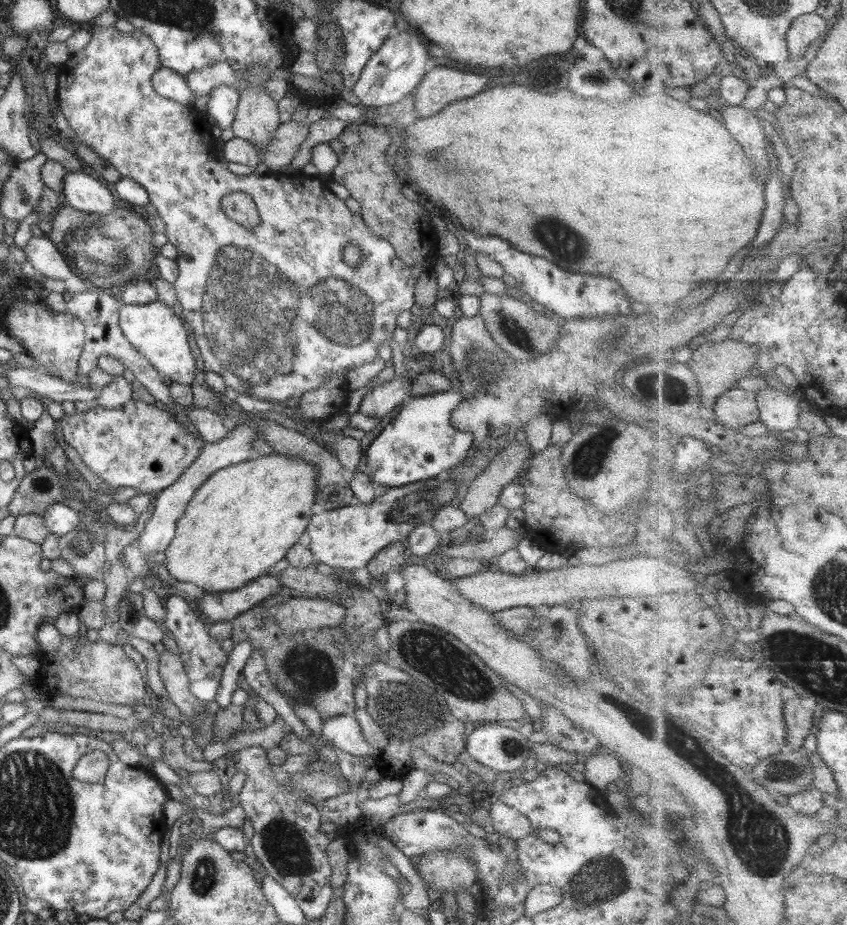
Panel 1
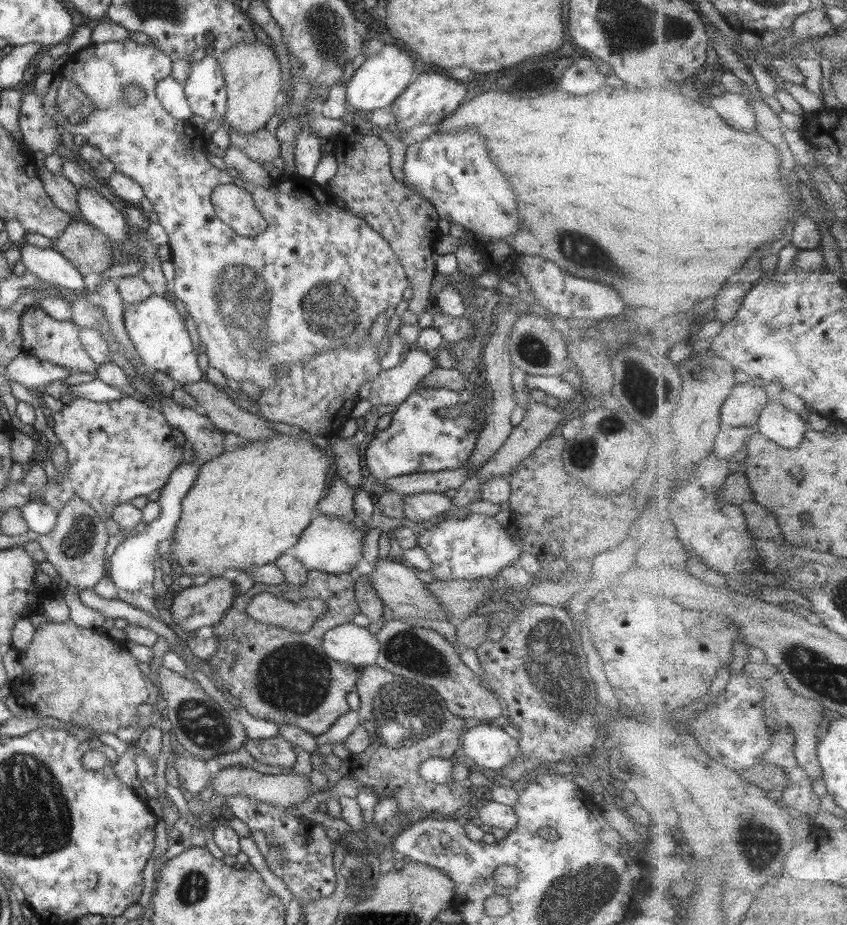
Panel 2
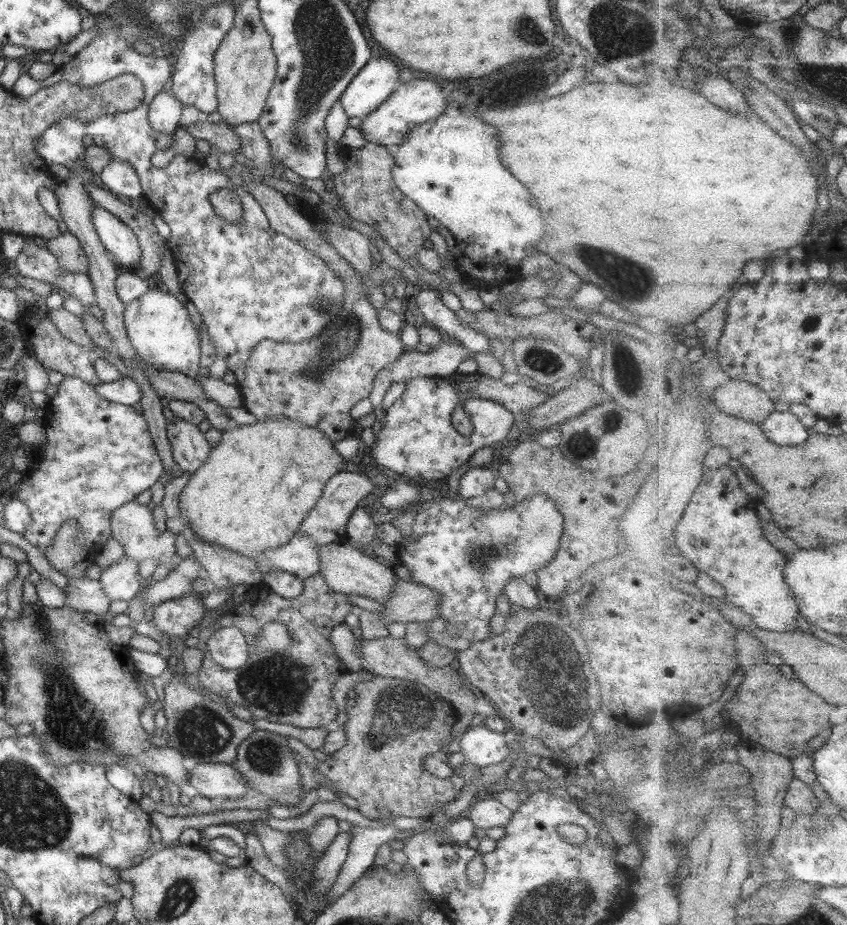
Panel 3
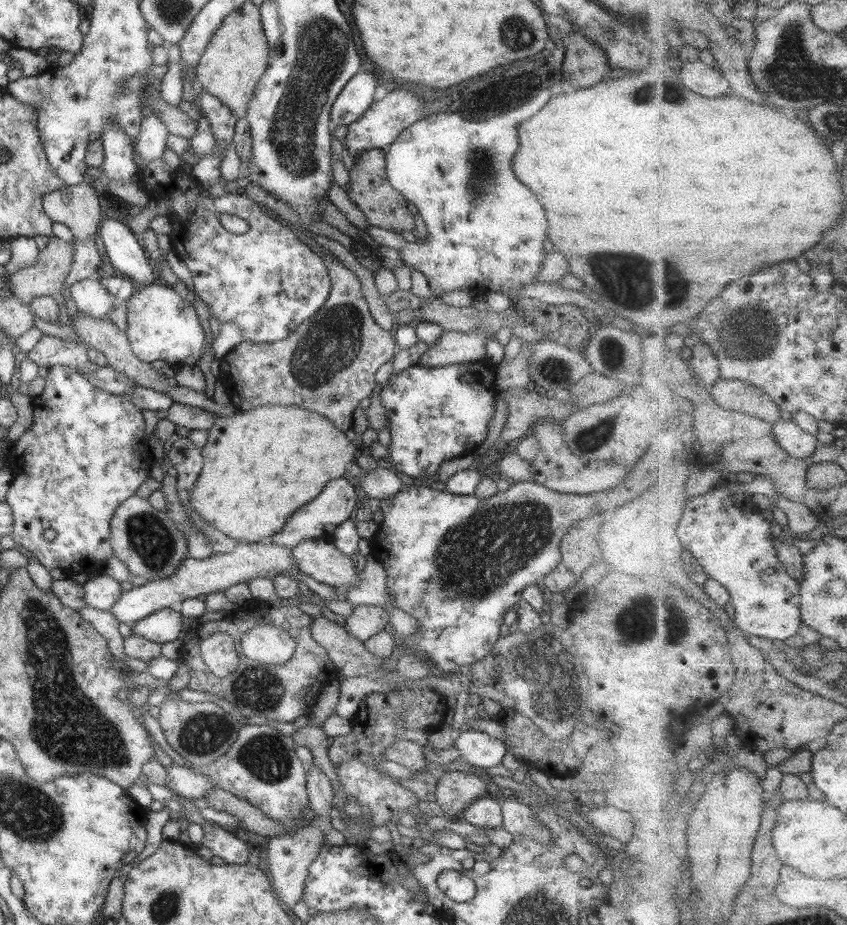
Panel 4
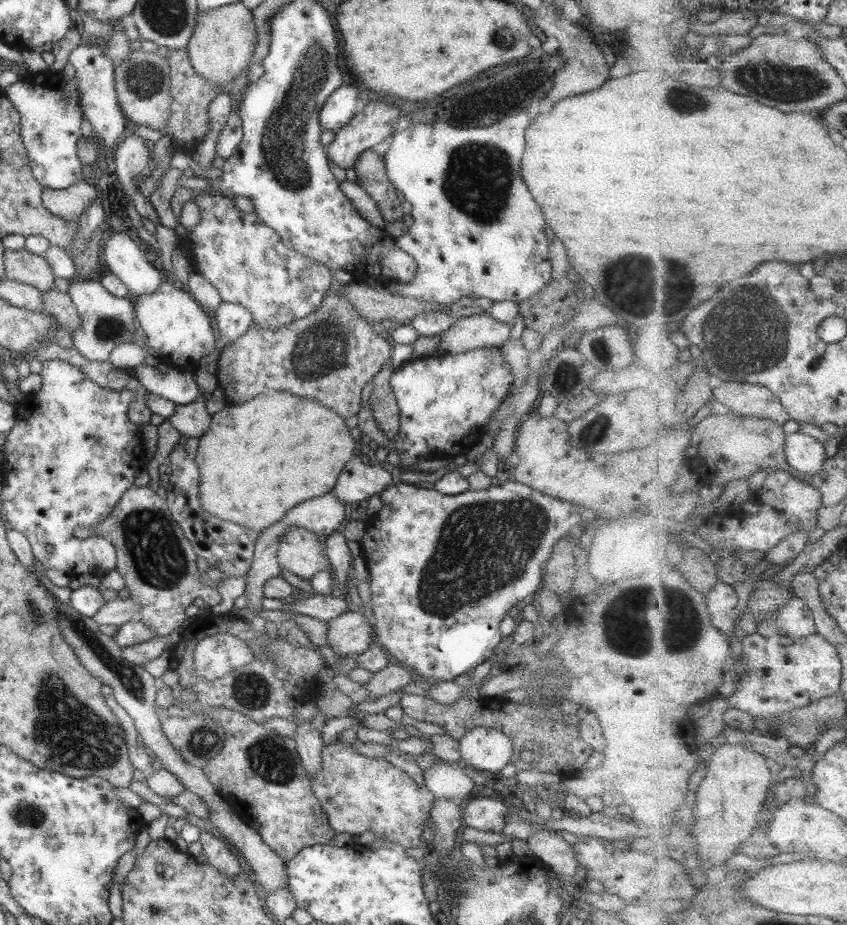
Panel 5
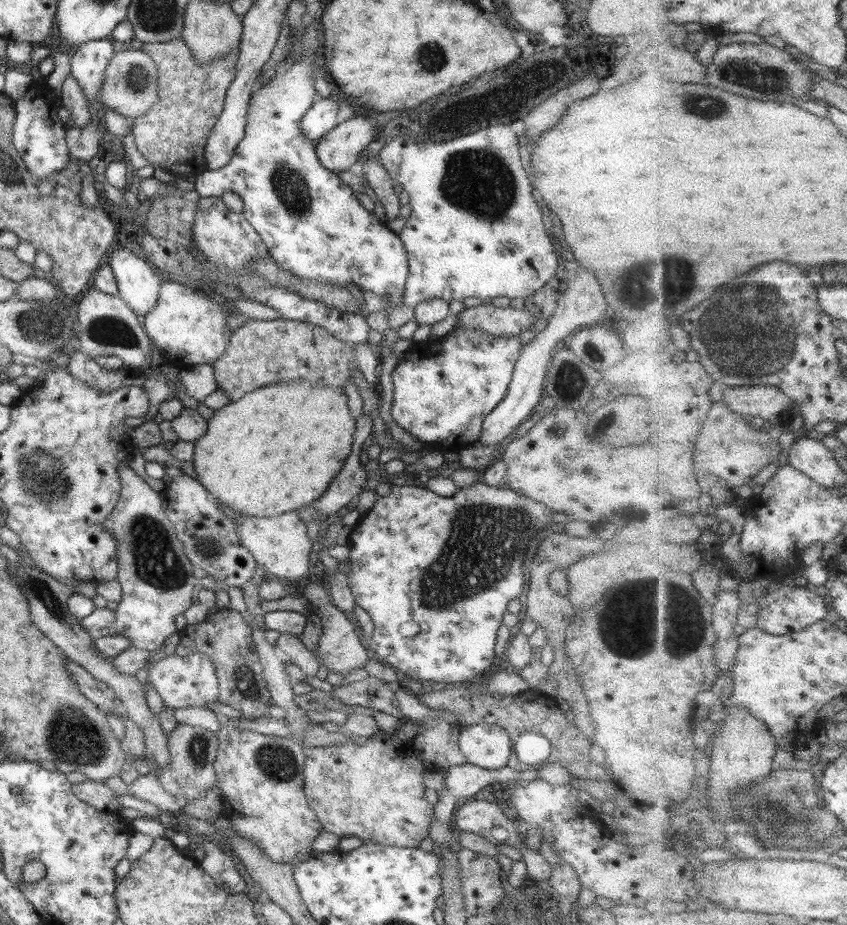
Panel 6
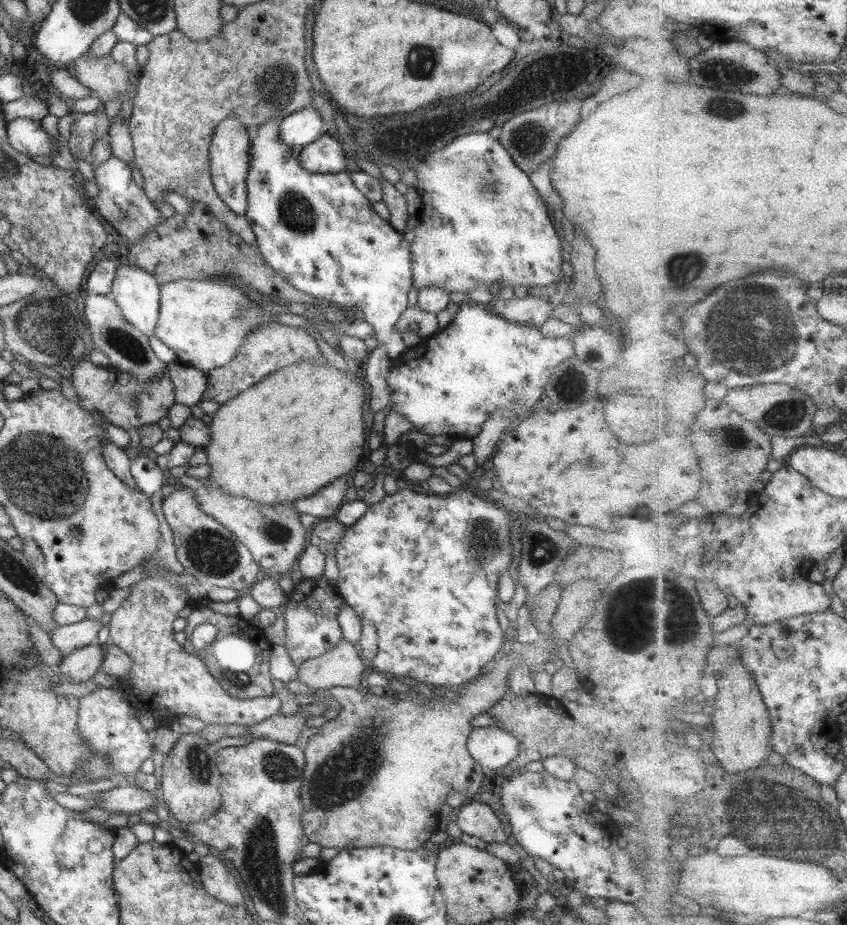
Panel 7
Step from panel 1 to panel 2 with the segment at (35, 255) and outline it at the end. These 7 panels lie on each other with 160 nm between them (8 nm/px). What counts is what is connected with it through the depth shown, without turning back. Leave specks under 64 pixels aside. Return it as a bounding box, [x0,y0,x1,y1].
[20,243,83,294]

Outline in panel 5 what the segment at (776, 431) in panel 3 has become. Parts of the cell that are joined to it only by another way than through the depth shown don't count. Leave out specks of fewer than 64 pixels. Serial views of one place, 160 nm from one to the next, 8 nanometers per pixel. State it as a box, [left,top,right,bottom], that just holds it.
[785,431,827,474]

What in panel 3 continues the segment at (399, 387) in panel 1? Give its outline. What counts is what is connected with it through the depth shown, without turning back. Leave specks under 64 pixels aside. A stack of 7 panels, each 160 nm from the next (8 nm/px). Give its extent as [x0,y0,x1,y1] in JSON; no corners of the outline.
[368,339,472,408]

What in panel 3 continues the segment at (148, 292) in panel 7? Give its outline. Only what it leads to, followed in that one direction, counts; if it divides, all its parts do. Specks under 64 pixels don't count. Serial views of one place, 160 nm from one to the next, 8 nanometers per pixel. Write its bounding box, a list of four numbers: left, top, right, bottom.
[91,207,141,271]

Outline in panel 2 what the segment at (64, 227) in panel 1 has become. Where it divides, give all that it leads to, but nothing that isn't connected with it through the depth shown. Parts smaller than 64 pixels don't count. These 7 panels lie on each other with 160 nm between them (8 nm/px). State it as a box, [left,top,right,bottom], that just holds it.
[51,218,120,276]

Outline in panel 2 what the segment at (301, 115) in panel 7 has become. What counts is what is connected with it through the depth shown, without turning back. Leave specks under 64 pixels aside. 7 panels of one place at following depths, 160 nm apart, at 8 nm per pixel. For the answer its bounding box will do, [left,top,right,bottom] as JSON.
[345,44,413,112]

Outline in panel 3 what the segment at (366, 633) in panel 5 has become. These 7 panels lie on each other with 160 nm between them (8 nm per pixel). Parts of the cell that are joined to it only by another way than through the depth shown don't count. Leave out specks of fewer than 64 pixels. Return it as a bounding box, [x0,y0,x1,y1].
[377,581,439,624]

